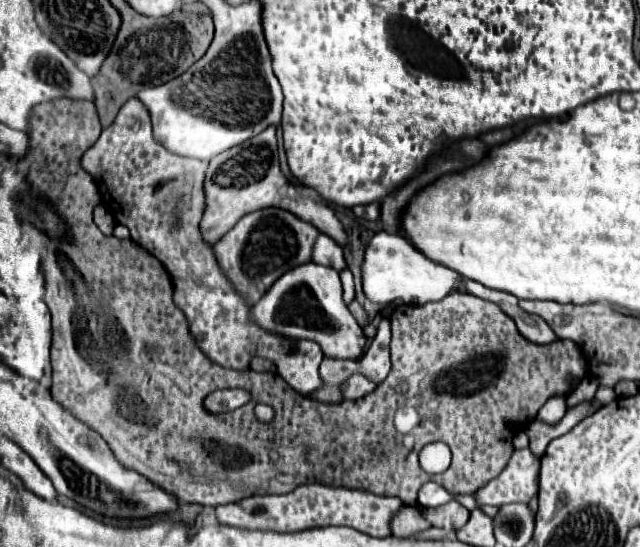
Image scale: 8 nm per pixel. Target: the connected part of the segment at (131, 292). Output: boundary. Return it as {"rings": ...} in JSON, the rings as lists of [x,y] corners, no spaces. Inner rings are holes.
{"rings":[[[52,100],[48,104],[40,104],[40,108],[36,108],[36,120],[32,120],[32,128],[28,132],[28,136],[30,136],[30,152],[28,152],[28,156],[24,156],[18,162],[18,168],[22,172],[26,172],[28,182],[32,184],[32,188],[36,188],[36,192],[40,192],[42,196],[48,196],[48,200],[52,200],[56,204],[56,212],[60,212],[68,220],[68,224],[72,224],[72,236],[74,236],[72,244],[70,242],[54,242],[54,240],[48,240],[46,236],[40,236],[40,232],[36,232],[34,228],[28,228],[28,226],[20,224],[22,226],[22,234],[30,242],[34,242],[34,246],[38,248],[38,252],[42,256],[42,264],[44,264],[44,276],[46,276],[44,302],[50,308],[52,328],[54,328],[54,338],[52,338],[52,388],[50,388],[50,394],[62,408],[68,408],[68,412],[72,412],[72,416],[76,416],[80,422],[84,422],[92,430],[96,430],[108,442],[110,450],[114,452],[116,460],[120,460],[120,464],[124,464],[126,468],[136,470],[138,474],[146,476],[152,484],[156,484],[164,492],[172,494],[178,502],[190,502],[190,504],[202,504],[202,506],[220,506],[220,504],[238,502],[238,500],[242,500],[246,496],[262,494],[262,492],[284,494],[284,492],[290,492],[292,488],[296,488],[300,484],[310,484],[310,482],[344,484],[348,488],[364,488],[364,490],[370,490],[370,492],[376,492],[376,494],[382,494],[382,496],[400,496],[400,498],[404,498],[406,504],[414,504],[412,502],[412,490],[418,490],[420,484],[426,482],[426,480],[434,480],[434,482],[442,484],[452,494],[472,494],[472,492],[476,492],[476,488],[484,486],[488,480],[496,478],[504,470],[504,464],[508,462],[508,456],[512,456],[512,452],[514,452],[512,440],[514,440],[516,432],[524,430],[536,418],[538,410],[546,404],[546,400],[552,398],[552,396],[564,396],[564,398],[570,396],[570,392],[576,386],[576,382],[586,378],[586,374],[588,374],[586,360],[584,360],[584,356],[582,356],[582,352],[580,352],[576,342],[554,340],[554,342],[550,342],[546,346],[532,344],[532,342],[528,342],[526,338],[522,338],[518,334],[514,320],[510,320],[494,302],[476,298],[476,296],[466,294],[466,292],[450,292],[444,300],[428,302],[424,306],[402,304],[402,306],[394,308],[394,312],[390,314],[390,322],[392,322],[392,342],[390,342],[392,370],[390,370],[388,378],[376,386],[374,392],[370,392],[370,394],[366,394],[366,396],[362,396],[358,400],[344,400],[340,404],[318,402],[318,400],[314,400],[310,396],[302,396],[300,392],[290,388],[286,384],[286,380],[280,374],[276,374],[276,372],[256,372],[252,368],[232,370],[232,368],[224,368],[224,366],[212,362],[198,348],[192,332],[188,330],[188,320],[186,320],[184,312],[174,304],[174,300],[172,300],[172,294],[174,294],[172,280],[170,280],[168,272],[164,270],[164,266],[150,252],[146,252],[142,246],[138,246],[136,242],[120,240],[116,236],[108,238],[92,222],[94,208],[102,204],[102,196],[100,196],[96,180],[82,168],[80,160],[82,160],[84,152],[98,140],[100,132],[102,132],[102,126],[100,126],[100,118],[98,118],[98,112],[96,112],[94,104],[80,104],[76,100]],[[486,326],[492,326],[492,330],[496,334],[494,336],[492,336],[492,332],[488,334]],[[490,340],[502,342],[502,350],[506,350],[506,352],[488,352],[490,350]],[[146,346],[158,346],[162,350],[160,352],[162,356],[154,356],[156,360],[142,362],[140,360],[140,352],[144,352]],[[224,386],[226,388],[246,388],[246,390],[250,388],[254,400],[244,404],[244,406],[240,406],[240,408],[236,408],[236,410],[232,410],[232,412],[224,412],[224,414],[208,412],[204,408],[204,398],[210,392],[220,390]],[[256,402],[272,406],[272,410],[274,410],[272,422],[260,422],[256,418],[256,414],[254,414],[254,404]],[[402,406],[414,406],[416,412],[420,414],[420,424],[414,426],[408,434],[398,432],[396,426],[394,426],[394,414]],[[436,440],[446,442],[450,446],[450,450],[452,450],[452,466],[446,472],[442,472],[442,474],[428,474],[428,472],[424,472],[420,468],[418,454],[420,454],[420,450],[426,444],[436,442]]]}

